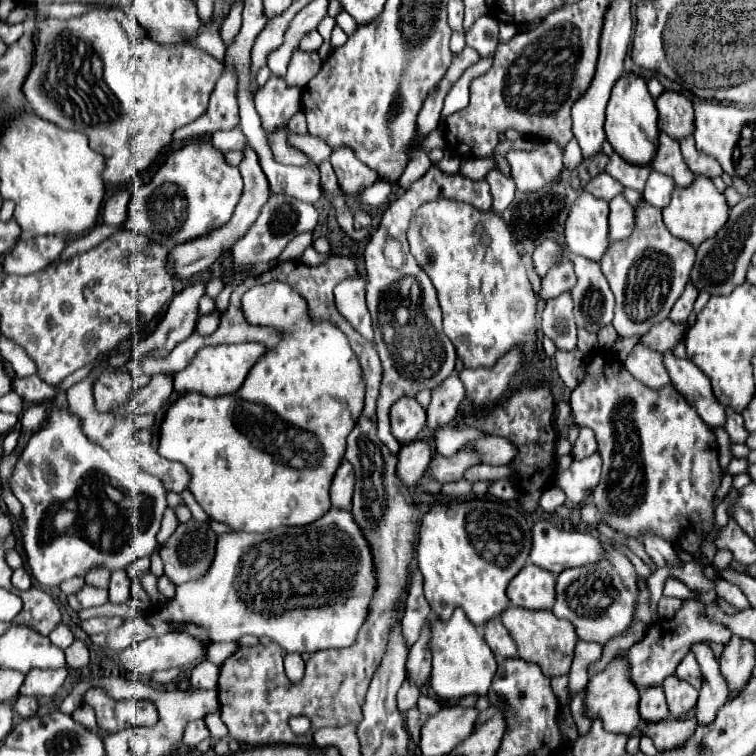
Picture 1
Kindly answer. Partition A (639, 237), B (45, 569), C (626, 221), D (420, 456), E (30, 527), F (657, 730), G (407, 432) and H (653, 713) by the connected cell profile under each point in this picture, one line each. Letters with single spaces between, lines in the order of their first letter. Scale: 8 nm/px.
A
B E
C
D
F
G
H

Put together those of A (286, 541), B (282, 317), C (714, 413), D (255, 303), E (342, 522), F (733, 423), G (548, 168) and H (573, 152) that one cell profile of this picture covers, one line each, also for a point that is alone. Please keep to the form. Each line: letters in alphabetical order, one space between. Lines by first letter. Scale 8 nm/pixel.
A E
B D
C
F
G
H

